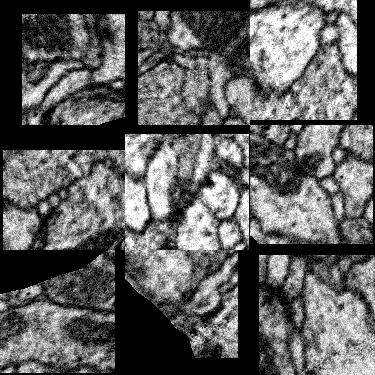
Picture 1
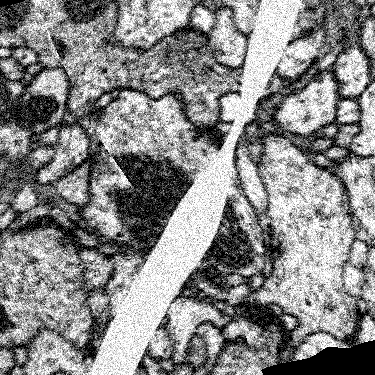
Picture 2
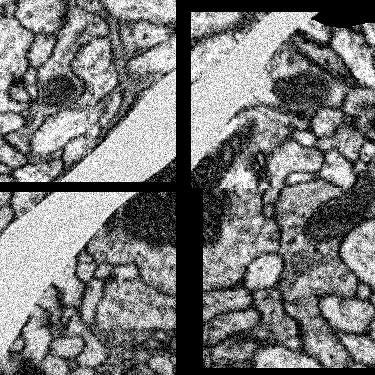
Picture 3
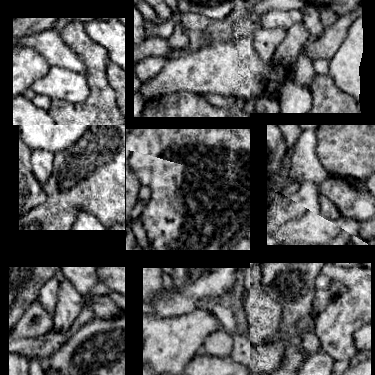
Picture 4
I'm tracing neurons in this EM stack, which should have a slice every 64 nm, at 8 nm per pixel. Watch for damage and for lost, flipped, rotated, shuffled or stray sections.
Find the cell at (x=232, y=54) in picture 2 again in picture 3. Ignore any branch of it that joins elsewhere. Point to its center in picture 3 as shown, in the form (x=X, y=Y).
(x=355, y=316)

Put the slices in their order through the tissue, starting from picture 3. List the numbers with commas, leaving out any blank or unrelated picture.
3, 4, 1, 2

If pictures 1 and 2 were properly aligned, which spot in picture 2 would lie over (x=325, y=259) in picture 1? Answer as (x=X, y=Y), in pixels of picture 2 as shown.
(x=302, y=133)

